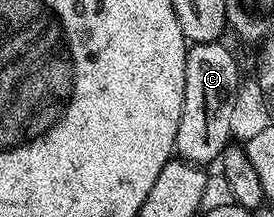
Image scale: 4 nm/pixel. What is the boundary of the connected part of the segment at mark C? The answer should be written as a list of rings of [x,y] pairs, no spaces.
[[[224,42],[194,43],[185,53],[185,84],[183,85],[183,109],[179,117],[177,130],[176,154],[182,160],[194,165],[205,165],[220,160],[221,150],[231,141],[229,129],[229,109],[235,96],[237,96],[237,59],[224,47]]]

